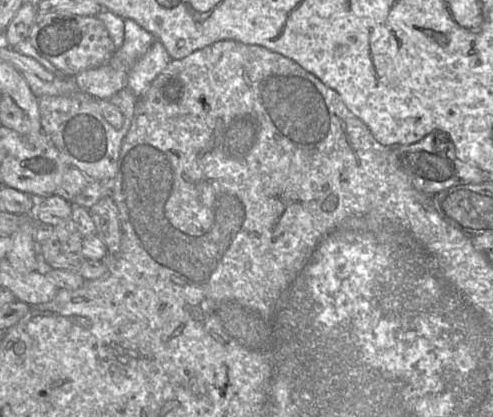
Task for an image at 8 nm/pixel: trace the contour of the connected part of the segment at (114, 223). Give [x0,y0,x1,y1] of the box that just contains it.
[89,196,121,253]

